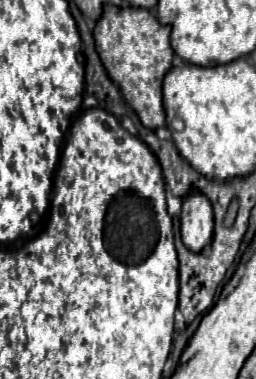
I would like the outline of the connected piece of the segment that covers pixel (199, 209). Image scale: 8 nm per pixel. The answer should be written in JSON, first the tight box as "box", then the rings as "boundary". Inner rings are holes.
{"box":[182,192,214,252],"boundary":[[[192,192],[182,202],[182,242],[192,252],[202,252],[214,234],[214,214],[208,198],[200,192]]]}

